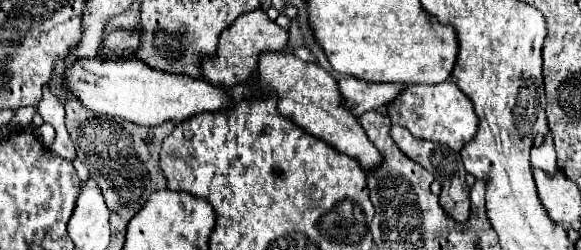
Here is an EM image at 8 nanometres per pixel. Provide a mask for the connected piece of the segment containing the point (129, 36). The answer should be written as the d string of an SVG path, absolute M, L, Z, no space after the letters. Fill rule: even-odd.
M134 25L132 29L114 29L104 39L104 45L98 51L98 57L134 57L140 45L140 29Z

